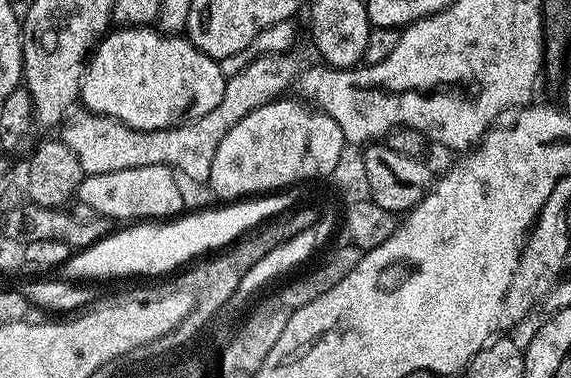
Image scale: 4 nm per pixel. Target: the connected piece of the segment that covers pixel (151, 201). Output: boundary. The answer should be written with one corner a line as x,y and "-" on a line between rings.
168,163
151,165
140,165
138,168
118,169
109,173
86,174
83,182
77,186
76,198
81,198
85,207
90,207
92,214
104,217
110,221
125,219
121,221
160,221
168,220
170,217
180,216
186,210
185,199
181,196
182,184
179,176

